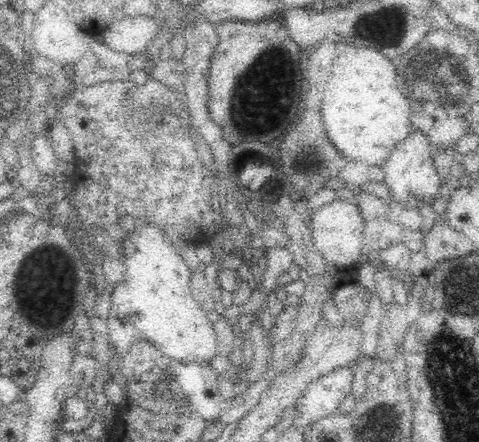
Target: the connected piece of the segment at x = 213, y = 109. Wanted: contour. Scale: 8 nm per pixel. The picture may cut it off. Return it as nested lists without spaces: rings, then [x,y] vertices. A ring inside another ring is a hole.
[[[274,16],[270,19],[252,23],[238,20],[222,21],[216,26],[219,34],[219,43],[211,54],[208,83],[208,110],[212,122],[222,128],[223,136],[231,144],[231,147],[237,146],[240,142],[254,142],[254,140],[258,142],[270,142],[270,140],[278,138],[288,128],[288,124],[294,120],[294,116],[296,116],[296,110],[300,106],[300,82],[302,82],[302,75],[300,74],[300,47],[298,43],[289,37],[283,20],[280,17]]]

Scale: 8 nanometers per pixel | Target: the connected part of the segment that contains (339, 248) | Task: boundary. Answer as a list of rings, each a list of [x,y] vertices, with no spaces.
[[[336,199],[313,212],[312,217],[312,242],[322,252],[322,256],[328,258],[328,262],[338,266],[352,266],[360,253],[366,251],[362,237],[365,223],[356,204]]]

